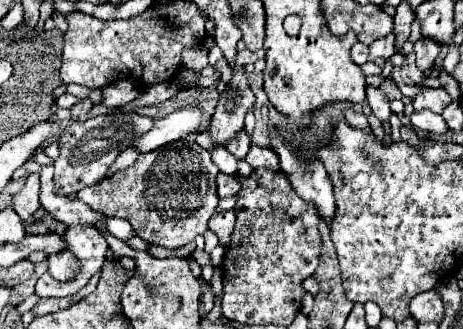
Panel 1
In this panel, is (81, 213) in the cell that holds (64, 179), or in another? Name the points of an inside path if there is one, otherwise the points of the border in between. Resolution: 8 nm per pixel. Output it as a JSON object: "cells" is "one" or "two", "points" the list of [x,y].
{"cells":"two","points":[[54,164],[54,194],[69,198]]}

